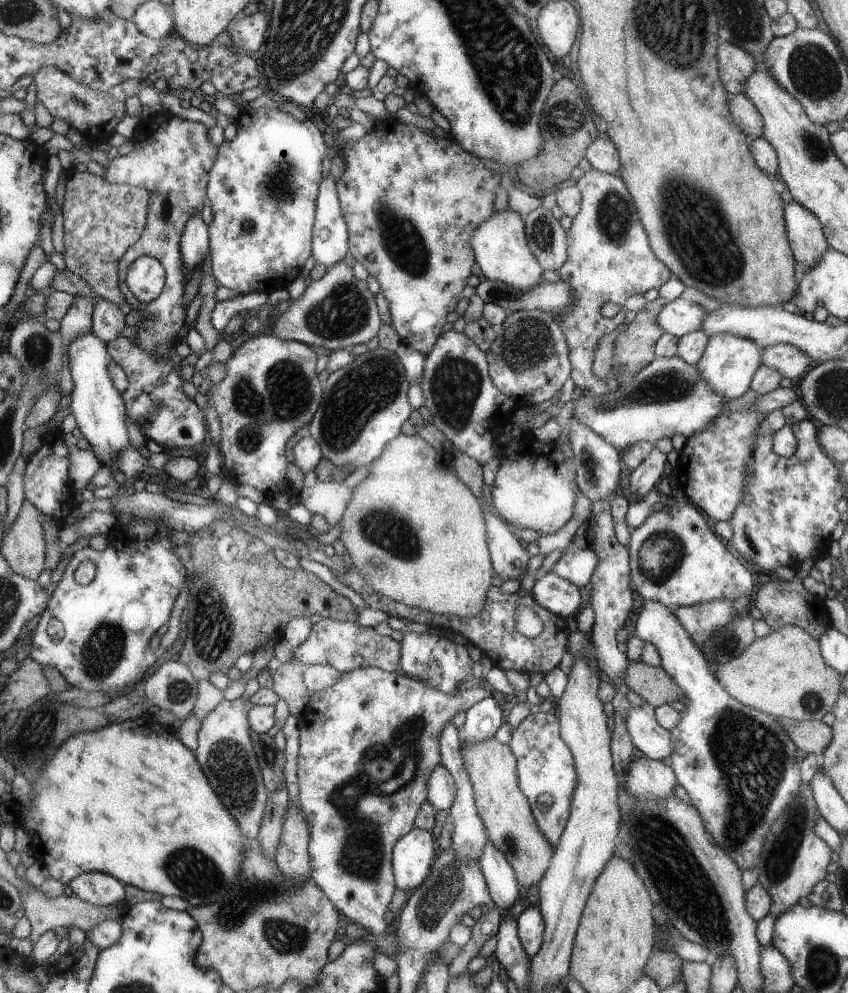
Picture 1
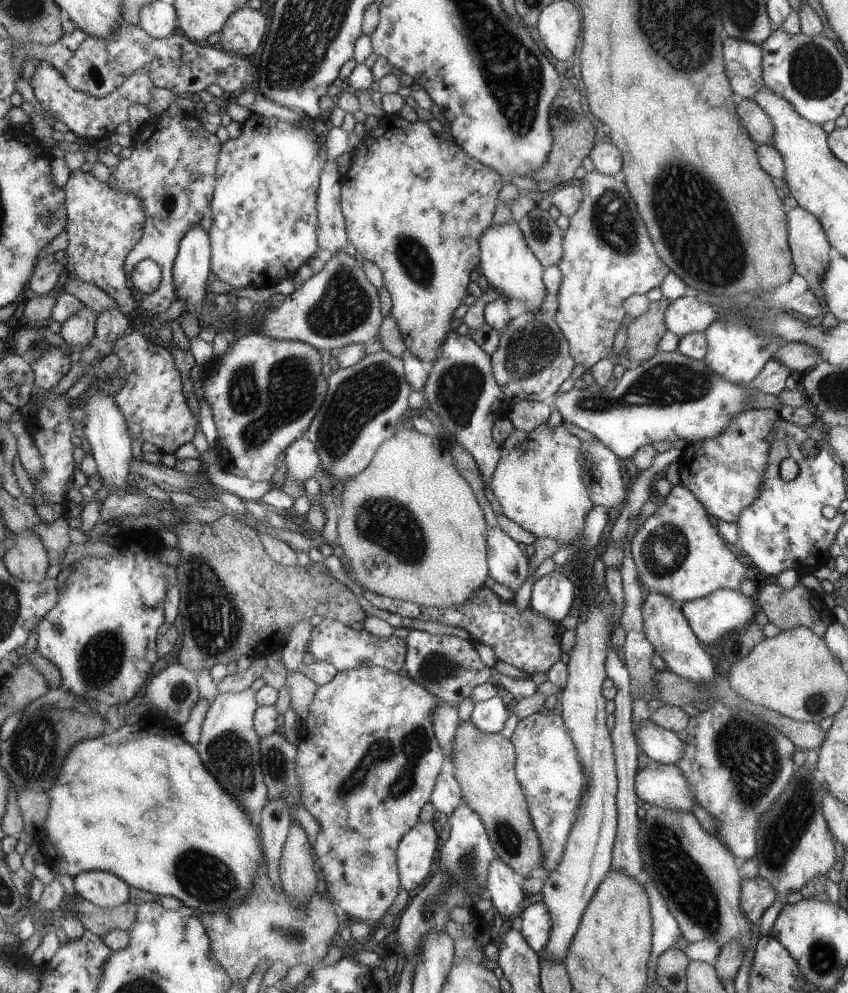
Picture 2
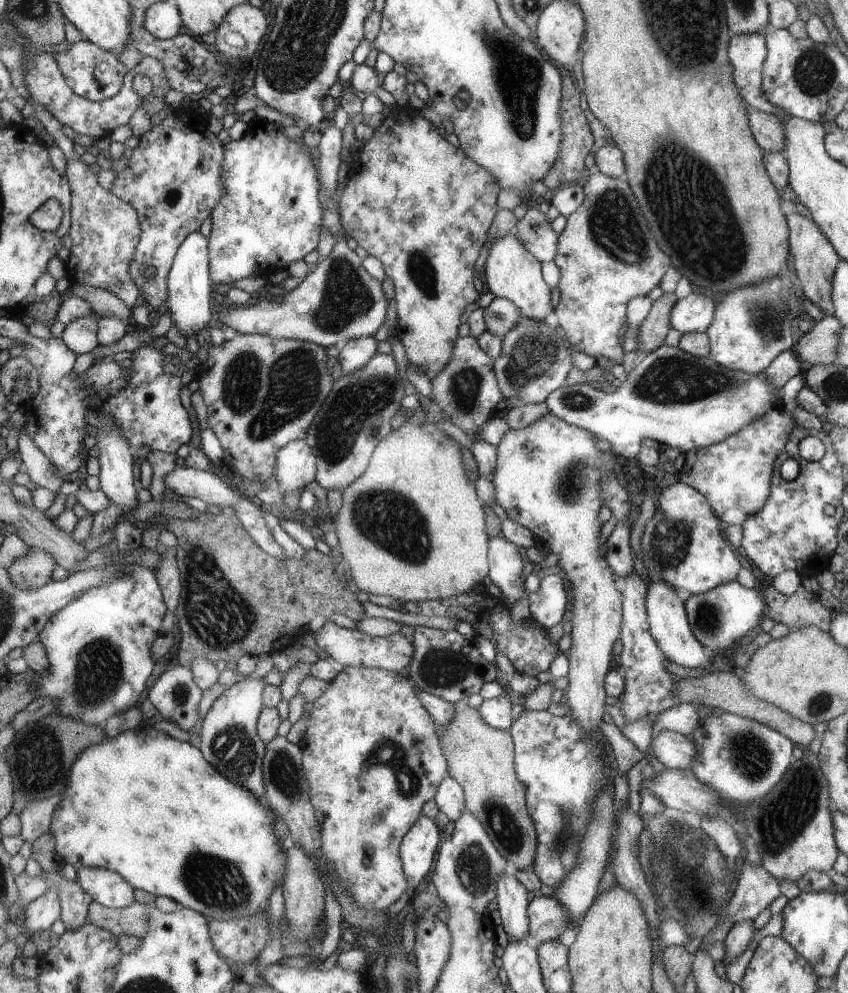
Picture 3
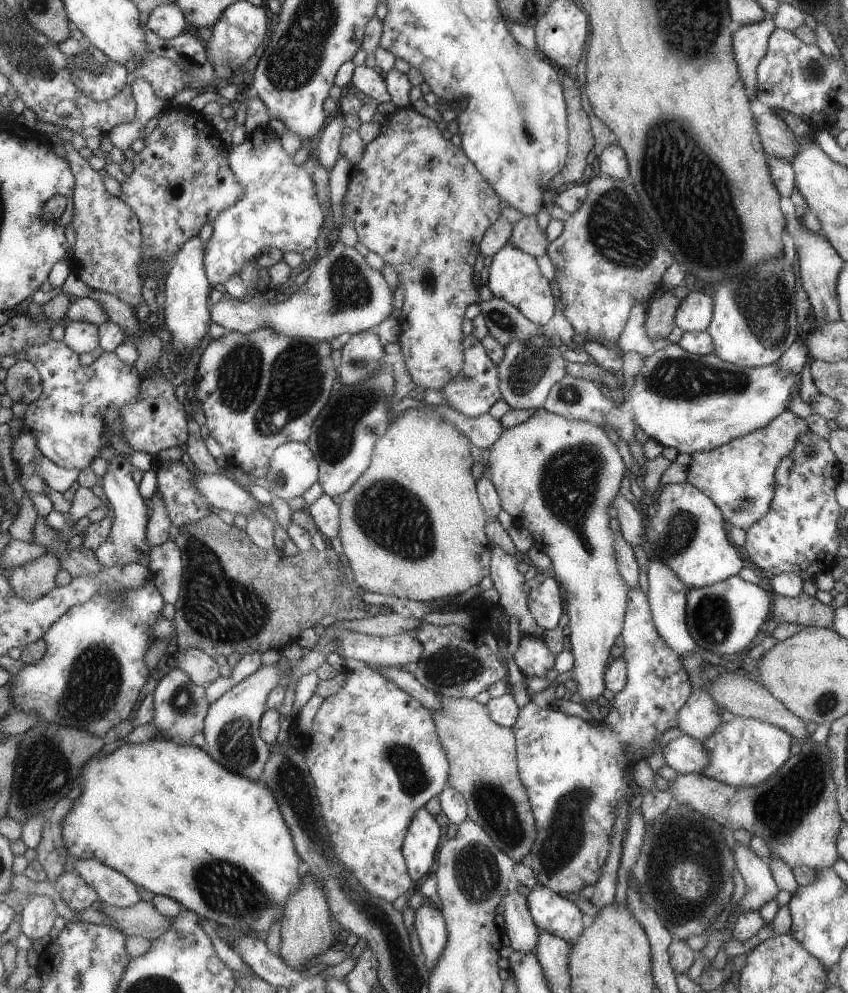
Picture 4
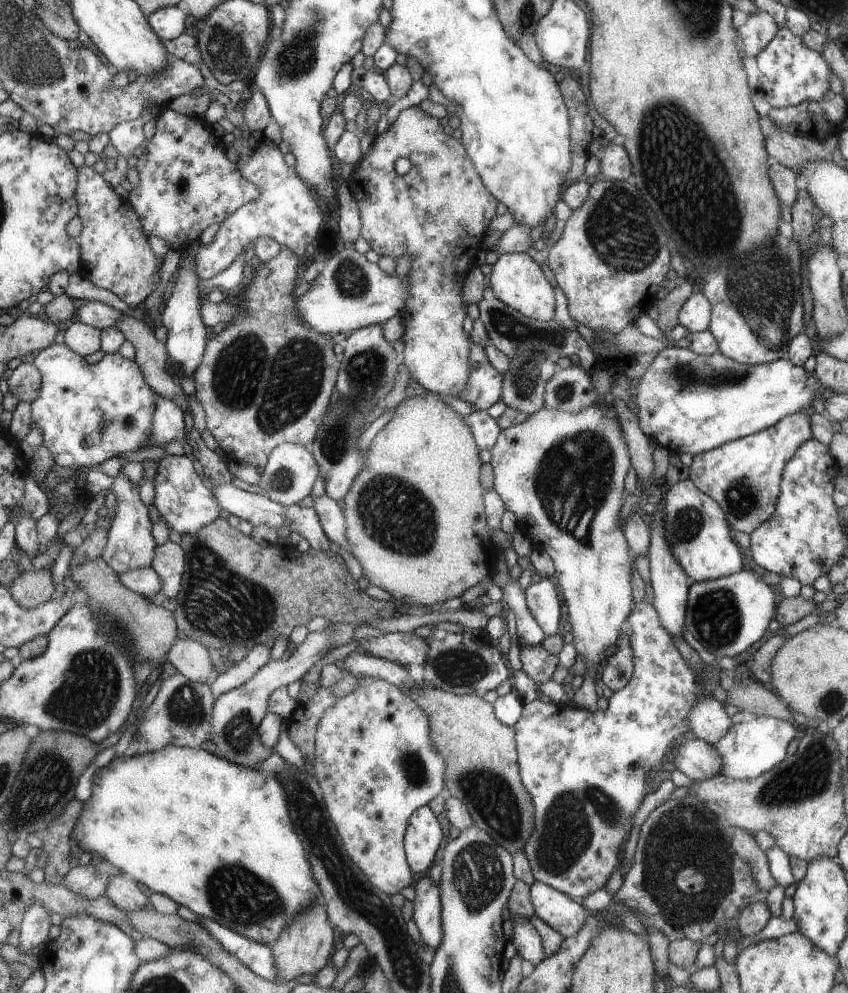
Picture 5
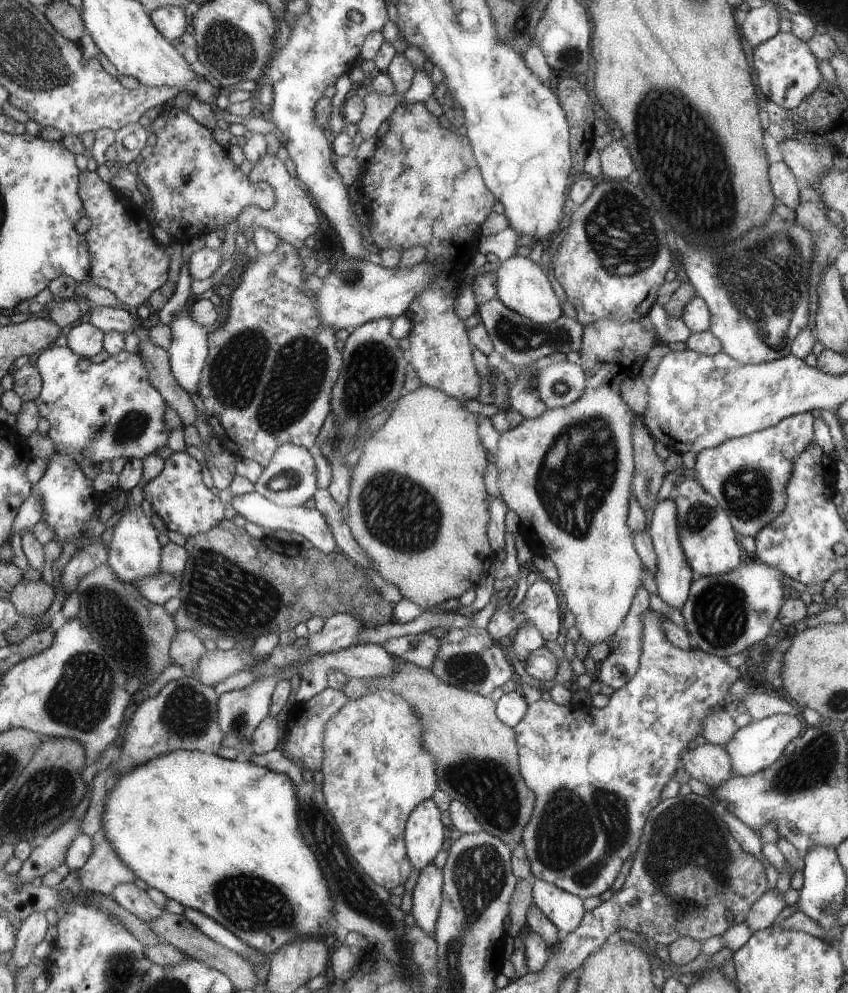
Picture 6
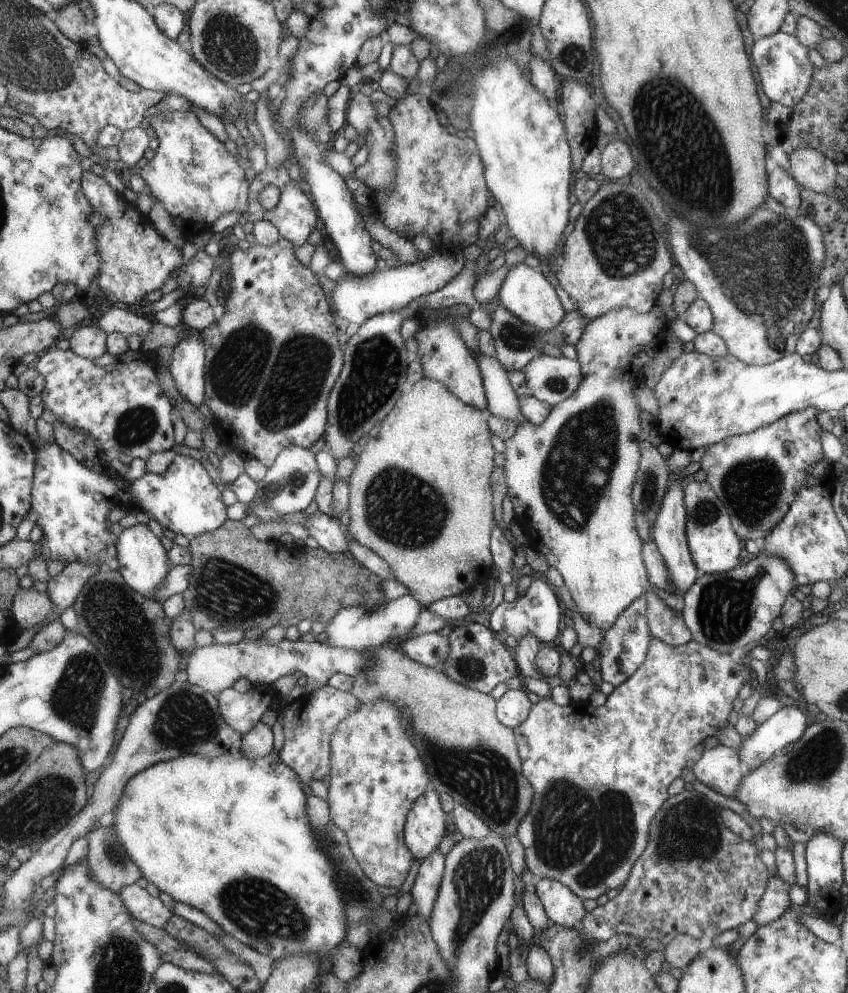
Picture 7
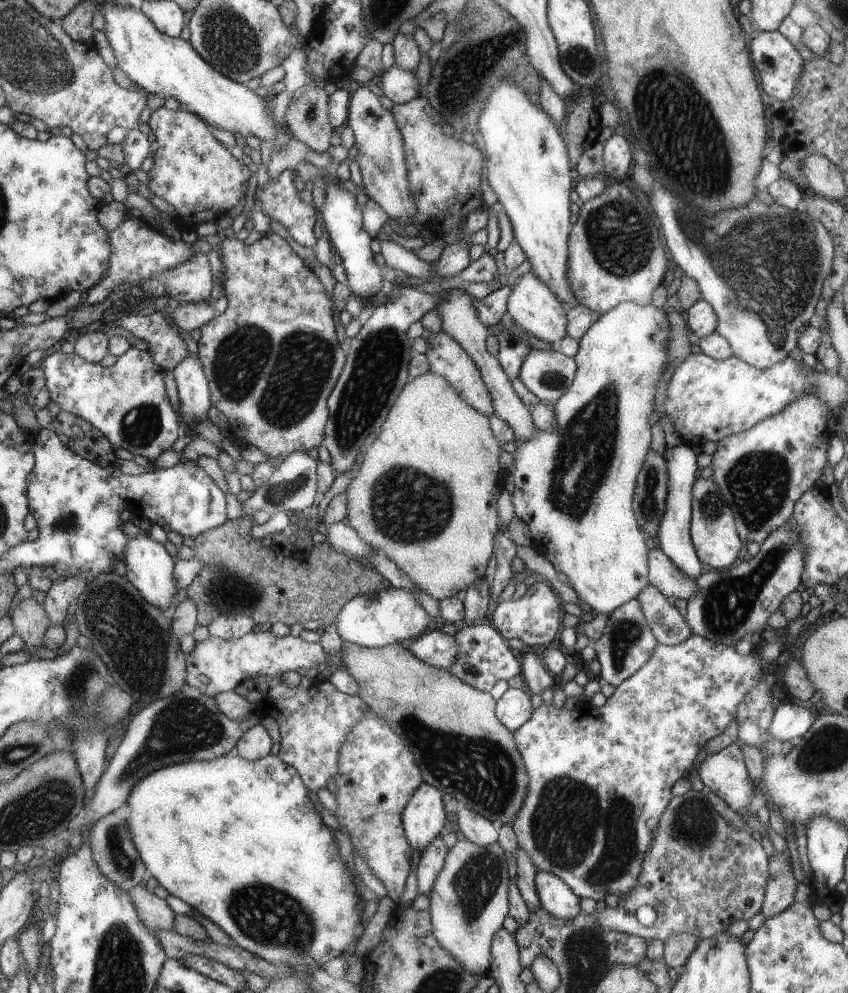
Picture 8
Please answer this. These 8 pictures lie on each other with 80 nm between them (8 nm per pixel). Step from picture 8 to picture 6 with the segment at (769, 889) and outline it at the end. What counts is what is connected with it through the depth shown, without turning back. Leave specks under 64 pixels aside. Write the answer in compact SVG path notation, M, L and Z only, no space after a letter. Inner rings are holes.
M767 889L766 894L752 905L751 912L748 912L744 923L752 932L771 927L775 922L775 916L781 912L783 906L785 900L779 891Z

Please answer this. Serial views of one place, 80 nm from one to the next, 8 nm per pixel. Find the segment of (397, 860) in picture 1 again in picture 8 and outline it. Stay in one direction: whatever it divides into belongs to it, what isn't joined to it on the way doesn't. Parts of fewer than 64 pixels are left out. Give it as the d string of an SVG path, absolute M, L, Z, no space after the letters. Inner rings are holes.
M425 781L412 792L402 812L403 832L411 848L424 849L445 824L443 794Z

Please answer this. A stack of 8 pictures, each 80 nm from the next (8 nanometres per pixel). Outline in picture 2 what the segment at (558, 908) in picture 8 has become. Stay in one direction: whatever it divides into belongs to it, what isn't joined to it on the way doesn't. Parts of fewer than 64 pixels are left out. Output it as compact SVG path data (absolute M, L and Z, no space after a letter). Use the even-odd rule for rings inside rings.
M543 901L529 904L521 911L518 925L526 943L536 953L541 951L547 944L552 929L546 904Z

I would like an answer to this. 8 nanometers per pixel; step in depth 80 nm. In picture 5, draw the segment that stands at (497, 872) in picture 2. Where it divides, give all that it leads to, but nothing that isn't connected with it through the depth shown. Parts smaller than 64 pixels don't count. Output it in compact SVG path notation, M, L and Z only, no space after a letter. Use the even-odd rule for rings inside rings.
M512 918L512 938L509 940L515 946L516 953L534 966L544 959L546 954L536 928L530 924L528 918Z

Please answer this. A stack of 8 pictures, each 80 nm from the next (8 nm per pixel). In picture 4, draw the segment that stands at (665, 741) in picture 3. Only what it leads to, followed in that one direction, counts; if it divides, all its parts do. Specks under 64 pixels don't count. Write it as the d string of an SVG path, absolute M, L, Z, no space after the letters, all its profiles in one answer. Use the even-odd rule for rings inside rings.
M685 734L667 742L661 751L665 764L681 775L700 773L709 762L702 742Z

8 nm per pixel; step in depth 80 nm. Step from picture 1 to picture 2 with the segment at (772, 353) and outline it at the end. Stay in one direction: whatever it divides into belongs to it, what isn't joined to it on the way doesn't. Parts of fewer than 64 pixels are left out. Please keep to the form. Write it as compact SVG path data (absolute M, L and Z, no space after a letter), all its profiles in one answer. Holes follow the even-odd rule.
M801 341L786 342L771 359L780 360L794 376L805 368L813 368L817 360L821 360L815 347Z

